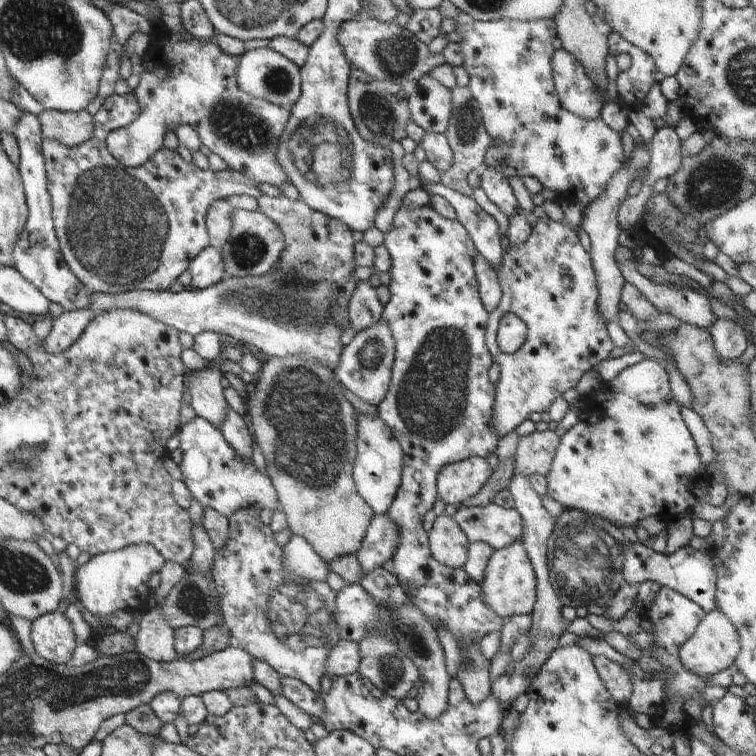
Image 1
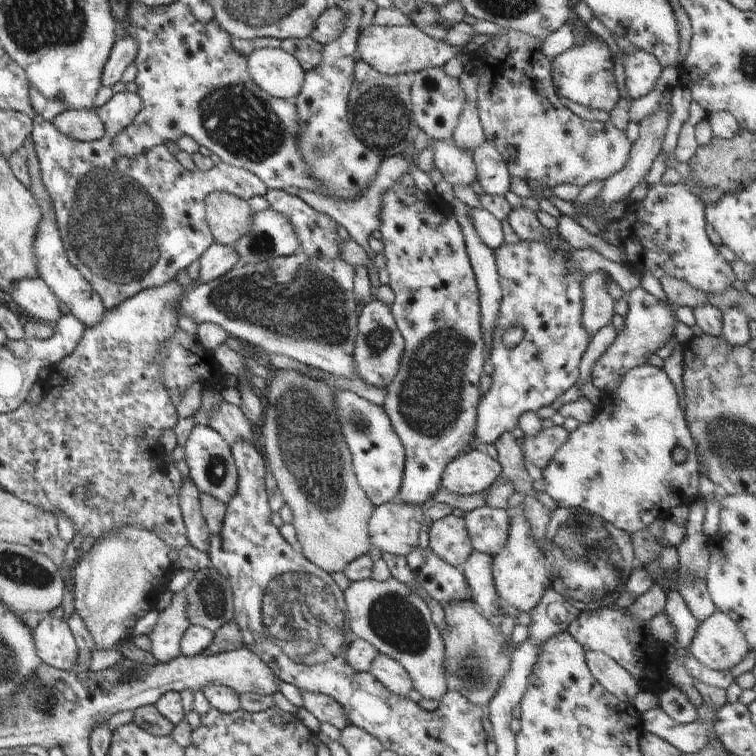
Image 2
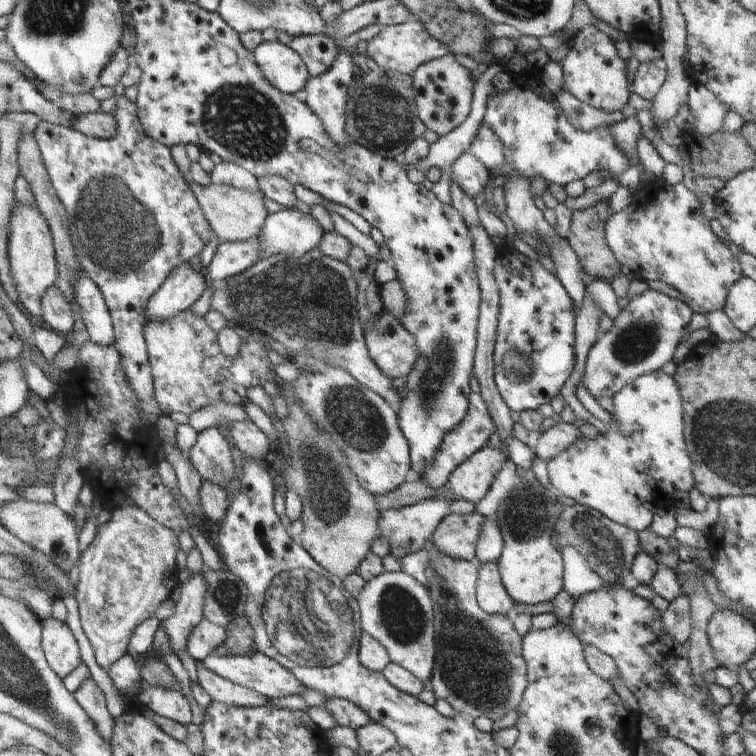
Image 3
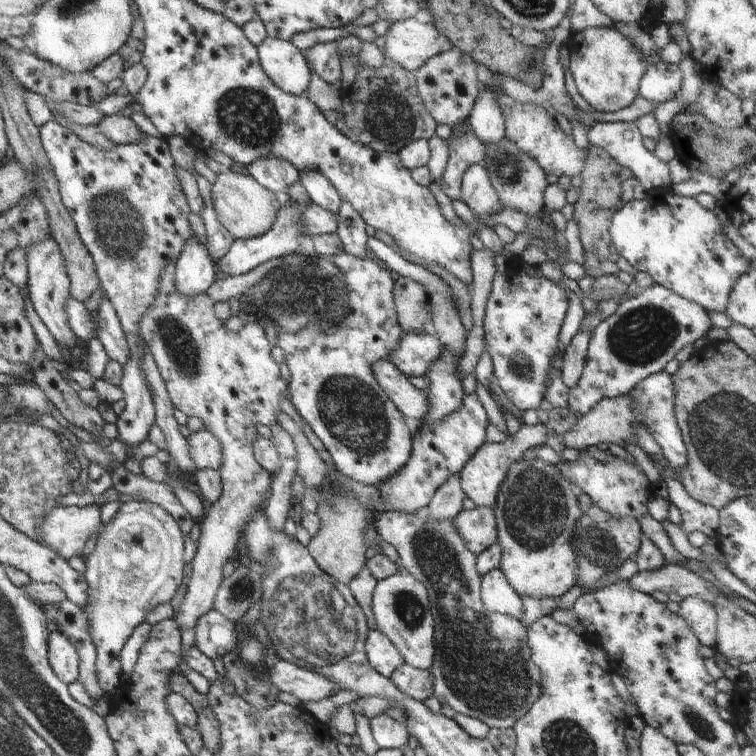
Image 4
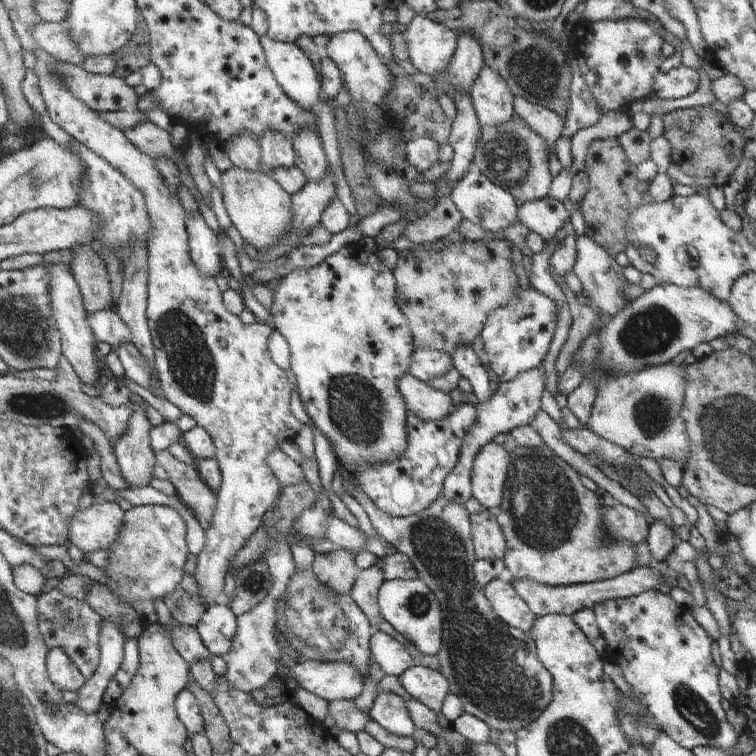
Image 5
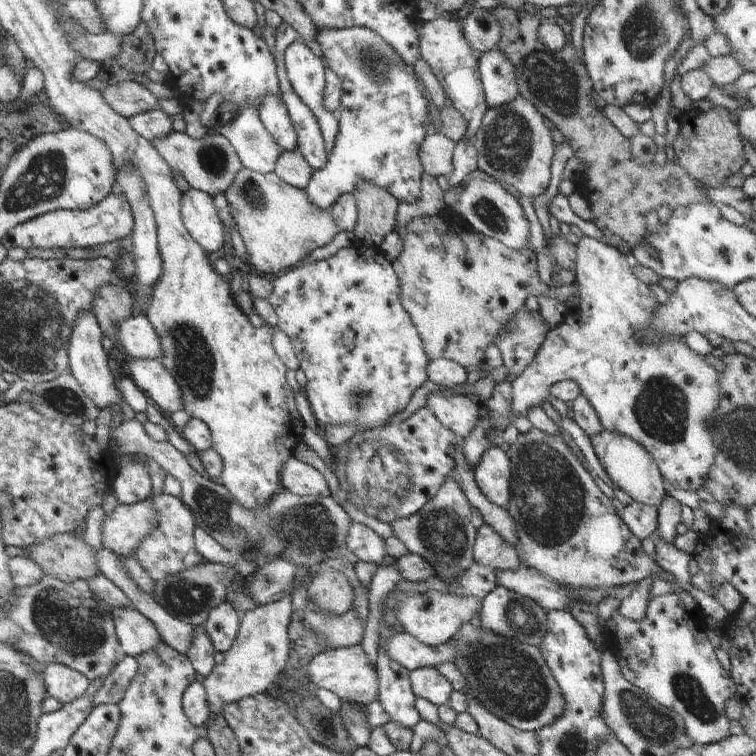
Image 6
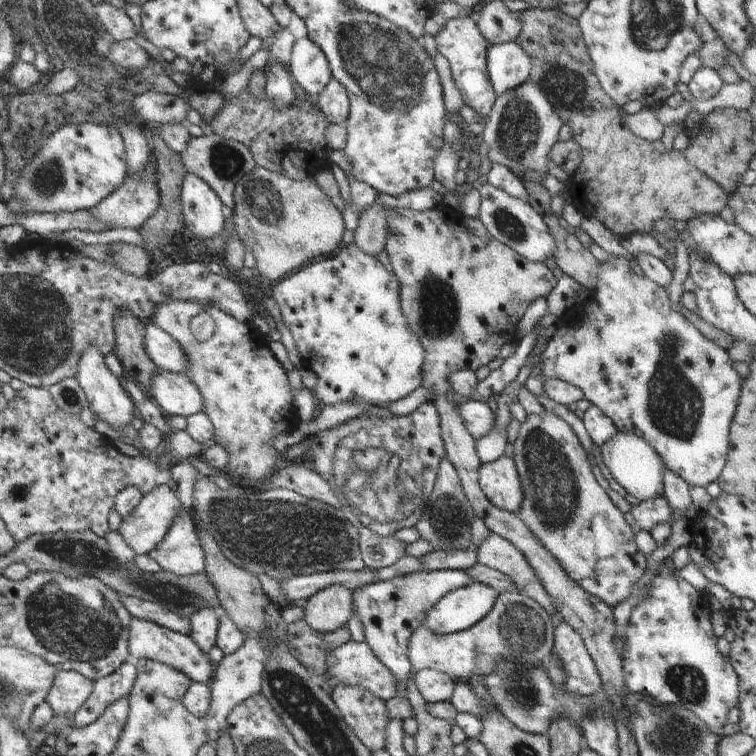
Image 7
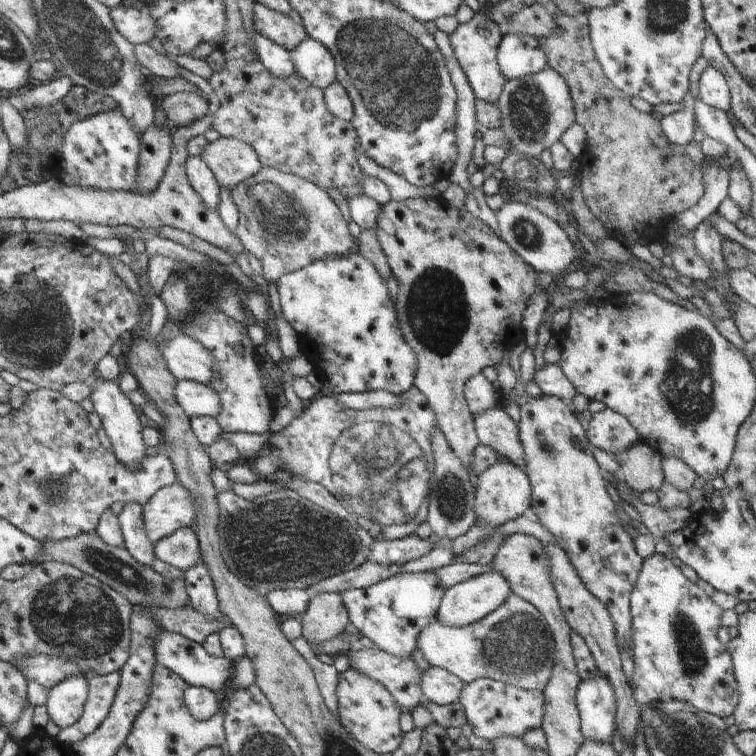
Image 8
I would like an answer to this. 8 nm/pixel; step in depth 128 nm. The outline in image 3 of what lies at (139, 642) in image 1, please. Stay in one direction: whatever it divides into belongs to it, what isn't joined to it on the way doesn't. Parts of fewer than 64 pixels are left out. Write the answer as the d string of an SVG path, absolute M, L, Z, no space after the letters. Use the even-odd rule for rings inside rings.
M202 566L202 572L193 574L188 582L180 583L180 596L175 603L175 611L171 617L161 622L171 642L171 649L178 653L187 647L190 633L203 619L207 580L205 574L208 566Z

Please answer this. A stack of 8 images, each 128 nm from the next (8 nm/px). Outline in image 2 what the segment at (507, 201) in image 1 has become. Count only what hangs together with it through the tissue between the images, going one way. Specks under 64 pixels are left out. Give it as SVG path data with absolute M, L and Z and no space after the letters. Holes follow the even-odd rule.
M488 140L473 150L473 161L477 170L477 180L489 195L504 195L510 191L511 174L505 158Z

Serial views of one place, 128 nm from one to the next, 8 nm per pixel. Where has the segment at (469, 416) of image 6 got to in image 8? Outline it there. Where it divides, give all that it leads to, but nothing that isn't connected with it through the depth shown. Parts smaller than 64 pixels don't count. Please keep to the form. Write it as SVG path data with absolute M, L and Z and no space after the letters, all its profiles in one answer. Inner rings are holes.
M490 408L473 416L474 430L480 445L490 446L500 457L508 458L520 470L524 468L524 448L518 436L518 426L504 408Z

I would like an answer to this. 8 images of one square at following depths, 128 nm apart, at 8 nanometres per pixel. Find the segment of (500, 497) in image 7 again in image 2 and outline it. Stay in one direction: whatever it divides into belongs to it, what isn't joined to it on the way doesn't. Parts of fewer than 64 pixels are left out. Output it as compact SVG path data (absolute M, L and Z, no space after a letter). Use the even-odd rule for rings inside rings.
M476 448L452 459L443 470L441 482L447 491L470 496L486 492L502 474L501 464Z

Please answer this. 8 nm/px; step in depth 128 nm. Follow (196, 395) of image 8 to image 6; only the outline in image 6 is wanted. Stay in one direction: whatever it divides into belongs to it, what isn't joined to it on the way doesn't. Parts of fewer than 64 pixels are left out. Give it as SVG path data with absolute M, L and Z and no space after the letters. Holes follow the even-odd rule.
M133 358L125 365L128 366L126 369L130 372L130 378L163 413L169 416L178 411L185 411L185 402L178 383L160 361Z

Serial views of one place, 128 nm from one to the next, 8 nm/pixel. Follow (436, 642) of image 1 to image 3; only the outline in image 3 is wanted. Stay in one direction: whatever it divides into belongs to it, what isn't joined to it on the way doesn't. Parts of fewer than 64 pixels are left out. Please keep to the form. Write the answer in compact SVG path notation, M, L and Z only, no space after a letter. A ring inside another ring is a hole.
M384 572L376 578L369 580L363 586L358 598L359 618L361 631L372 635L388 651L392 663L403 666L424 684L428 685L436 658L434 607L430 598L429 590L411 575L398 572Z

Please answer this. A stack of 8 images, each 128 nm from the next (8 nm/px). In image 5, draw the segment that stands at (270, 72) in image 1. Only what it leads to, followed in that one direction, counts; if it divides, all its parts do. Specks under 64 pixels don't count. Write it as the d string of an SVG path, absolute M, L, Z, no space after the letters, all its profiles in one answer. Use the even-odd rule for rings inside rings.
M267 34L262 35L259 41L271 71L284 94L287 94L298 106L316 114L321 106L321 82L319 74L307 54L304 54L304 51L300 50L300 47L296 46L295 43L281 43L272 40Z

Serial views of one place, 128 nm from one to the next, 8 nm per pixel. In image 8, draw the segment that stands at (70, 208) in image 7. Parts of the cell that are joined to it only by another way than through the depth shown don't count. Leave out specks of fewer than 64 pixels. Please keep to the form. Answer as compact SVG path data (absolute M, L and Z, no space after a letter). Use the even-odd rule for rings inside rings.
M119 108L100 112L74 122L64 134L58 162L58 176L80 188L94 190L138 190L138 166L140 166L140 132L124 118Z

